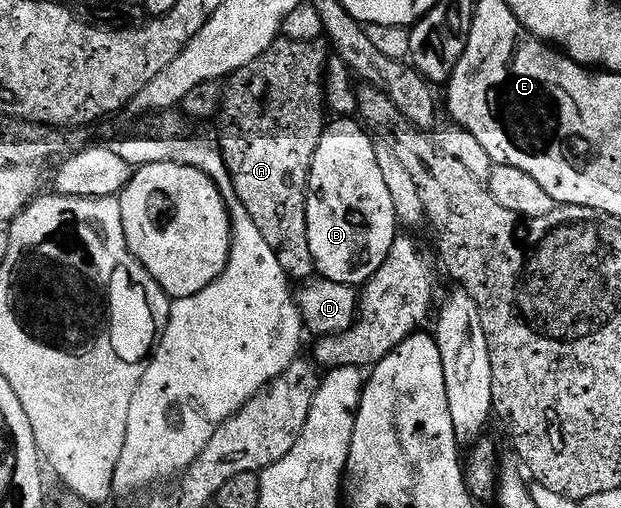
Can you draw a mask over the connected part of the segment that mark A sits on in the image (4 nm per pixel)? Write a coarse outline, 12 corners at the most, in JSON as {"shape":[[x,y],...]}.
{"shape":[[279,37],[228,76],[219,150],[293,281],[331,55]]}

